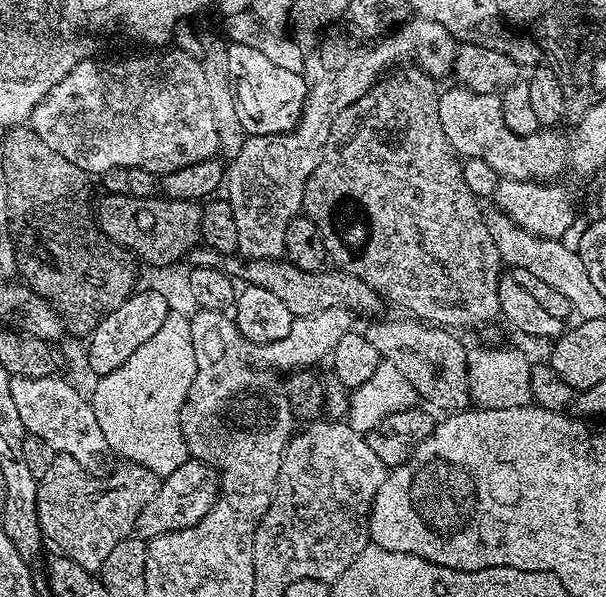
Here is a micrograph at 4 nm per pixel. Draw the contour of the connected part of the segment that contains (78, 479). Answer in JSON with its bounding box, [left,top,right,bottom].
[38,454,161,573]

